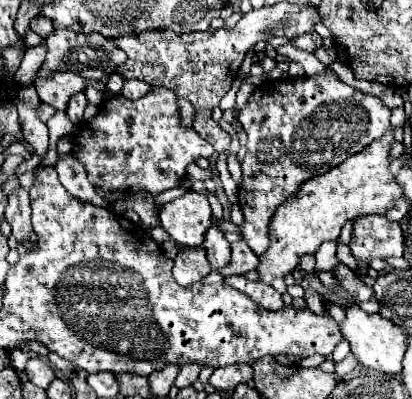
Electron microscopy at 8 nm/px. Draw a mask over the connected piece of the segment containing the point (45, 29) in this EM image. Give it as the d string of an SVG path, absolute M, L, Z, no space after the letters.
M36 16L30 22L30 30L34 30L40 38L46 38L52 32L52 22L48 18L44 18L44 16Z

